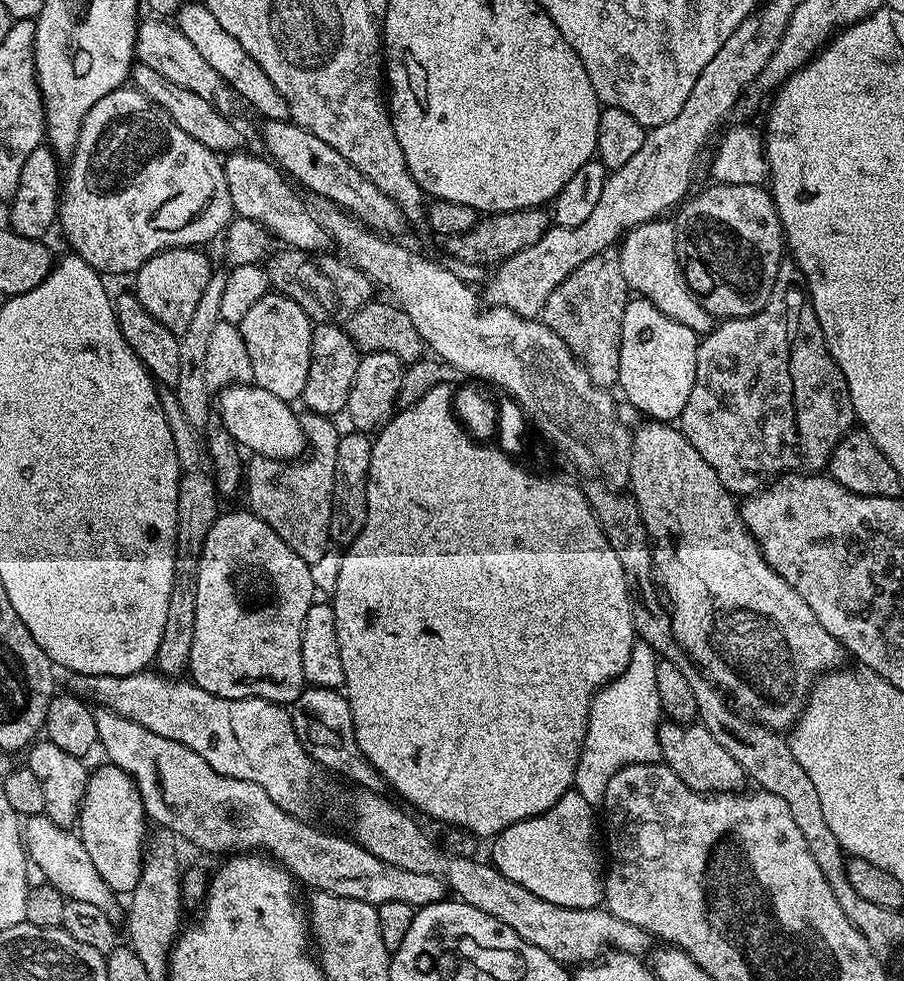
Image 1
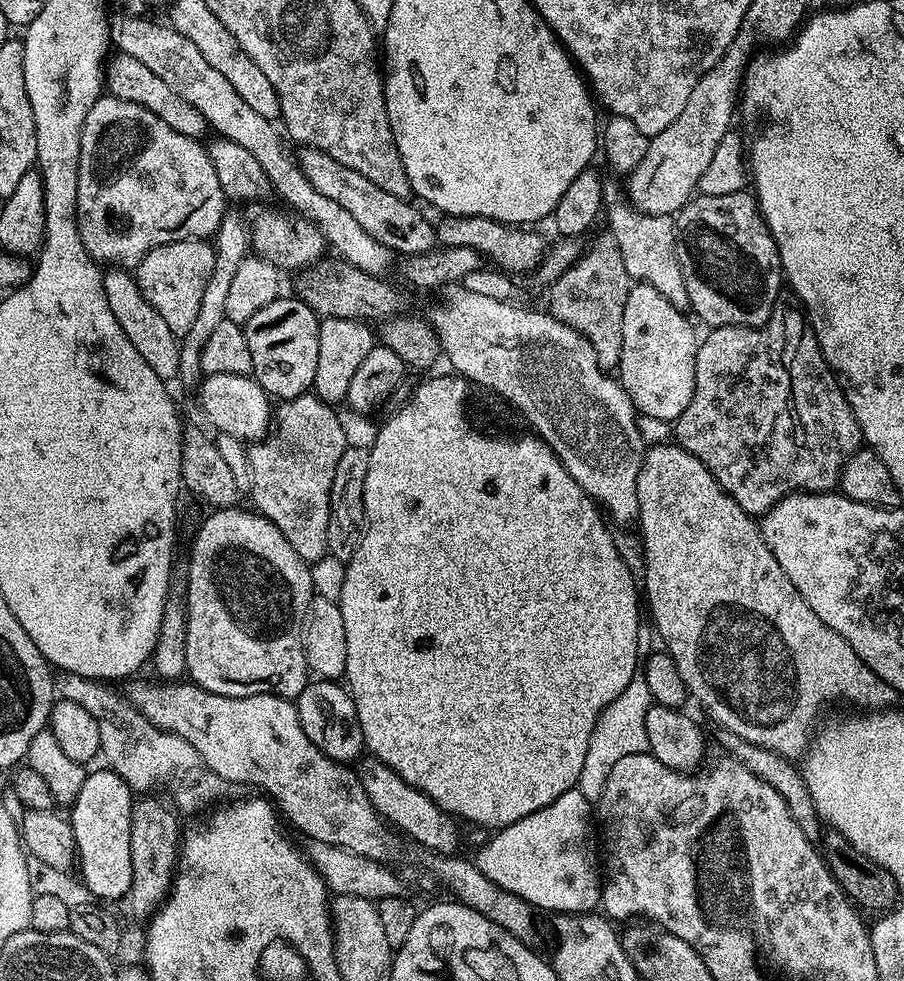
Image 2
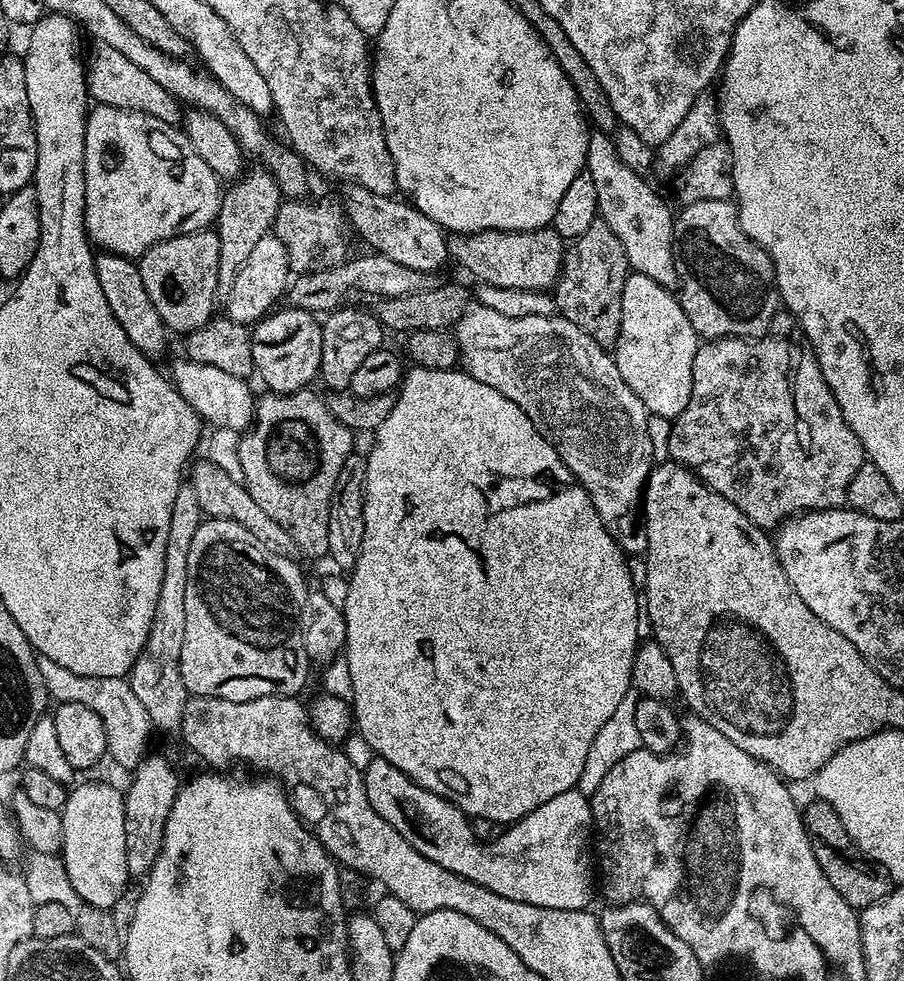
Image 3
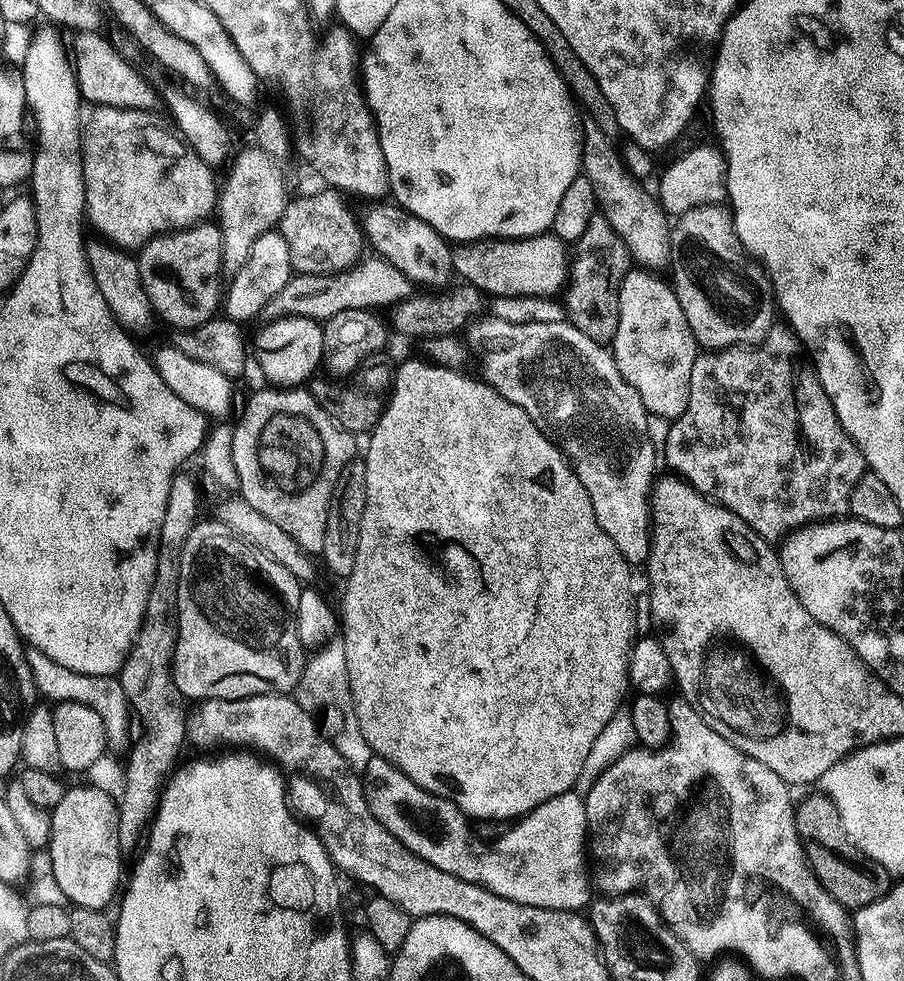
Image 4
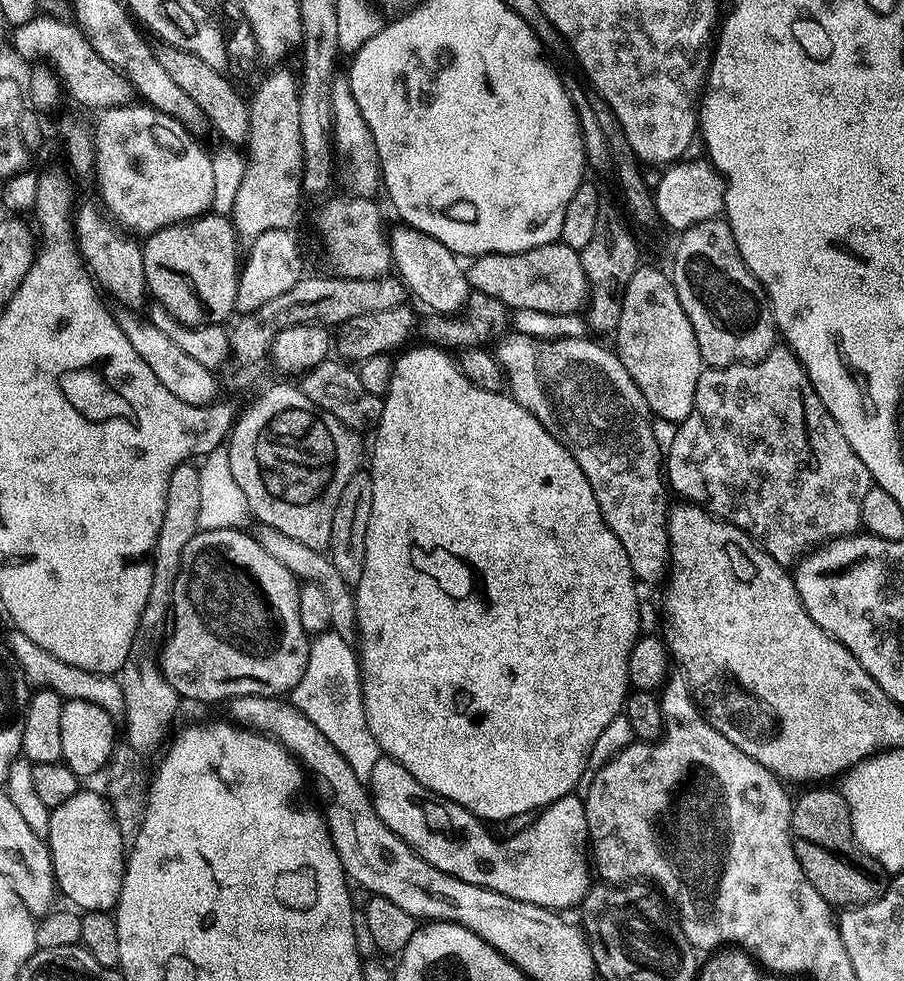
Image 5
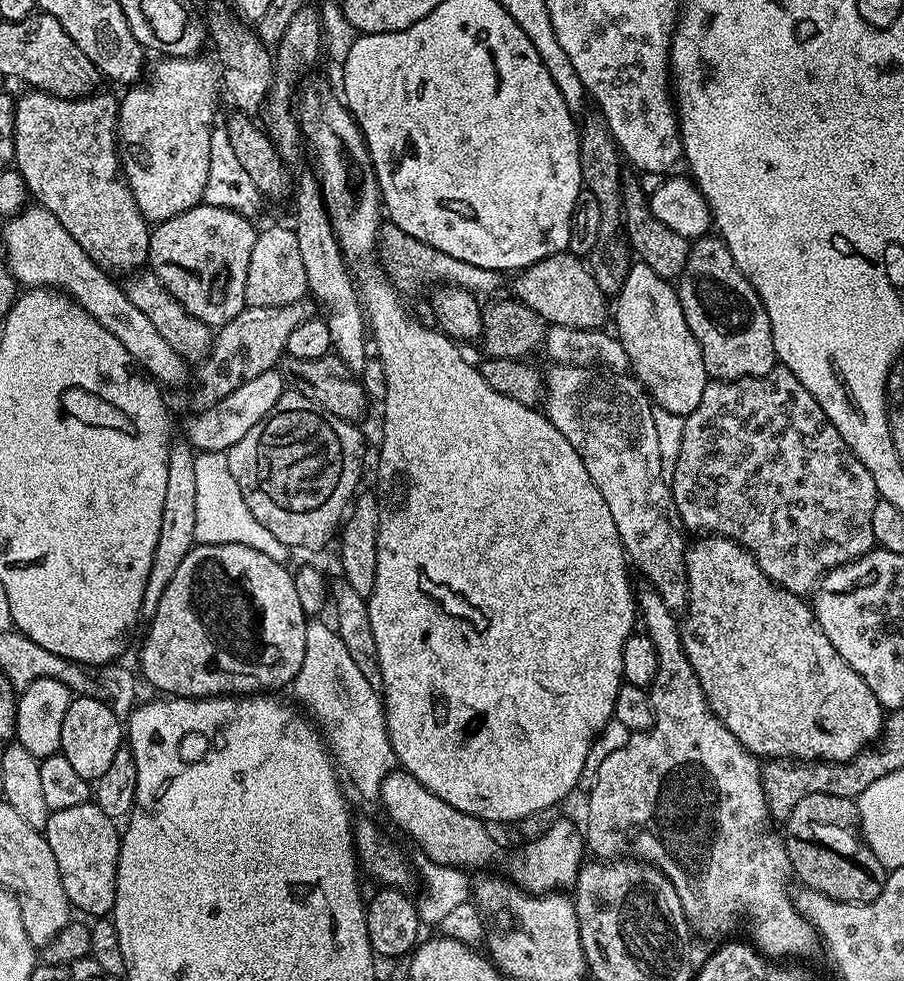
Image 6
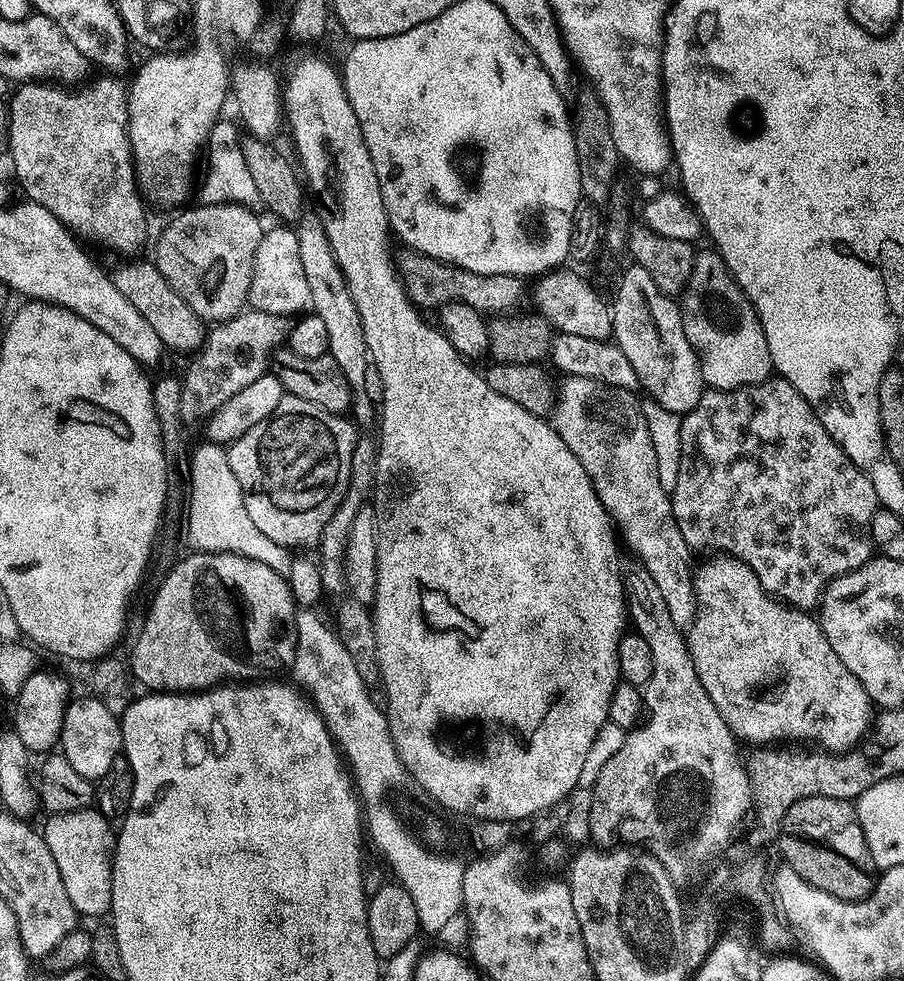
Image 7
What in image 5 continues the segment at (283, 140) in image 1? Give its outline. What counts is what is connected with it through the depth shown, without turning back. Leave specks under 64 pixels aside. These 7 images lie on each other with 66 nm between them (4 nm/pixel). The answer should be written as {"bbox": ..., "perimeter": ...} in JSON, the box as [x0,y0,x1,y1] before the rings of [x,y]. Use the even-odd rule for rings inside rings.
{"bbox":[391,226,470,314],"perimeter":[[[399,226],[391,229],[392,262],[405,289],[412,292],[422,303],[436,314],[456,314],[470,299],[468,279],[456,253],[451,252],[442,242],[422,234],[416,228]]]}

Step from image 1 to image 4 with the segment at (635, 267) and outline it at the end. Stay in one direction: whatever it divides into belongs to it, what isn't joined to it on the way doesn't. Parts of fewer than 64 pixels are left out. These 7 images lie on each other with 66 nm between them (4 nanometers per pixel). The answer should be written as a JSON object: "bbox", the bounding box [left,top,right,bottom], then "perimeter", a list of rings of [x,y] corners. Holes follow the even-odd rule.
{"bbox":[580,116,674,269],"perimeter":[[[584,116],[580,128],[584,132],[580,166],[590,186],[594,186],[599,211],[626,242],[629,255],[641,269],[667,269],[674,256],[668,213],[661,208],[659,199],[649,189],[641,187],[629,174],[621,153],[615,148],[617,145],[610,138],[606,138],[606,134],[602,134],[602,126],[596,125],[594,118]]]}

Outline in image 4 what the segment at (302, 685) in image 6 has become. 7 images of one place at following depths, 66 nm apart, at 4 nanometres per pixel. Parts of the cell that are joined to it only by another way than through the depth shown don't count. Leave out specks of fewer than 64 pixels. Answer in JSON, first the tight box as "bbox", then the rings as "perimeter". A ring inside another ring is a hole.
{"bbox":[294,642,373,770],"perimeter":[[[329,642],[322,648],[317,648],[307,657],[304,673],[294,689],[294,699],[302,710],[313,713],[318,717],[328,740],[357,770],[367,769],[373,758],[373,750],[369,746],[362,726],[356,717],[354,699],[352,697],[351,674],[347,666],[346,650],[343,643]]]}

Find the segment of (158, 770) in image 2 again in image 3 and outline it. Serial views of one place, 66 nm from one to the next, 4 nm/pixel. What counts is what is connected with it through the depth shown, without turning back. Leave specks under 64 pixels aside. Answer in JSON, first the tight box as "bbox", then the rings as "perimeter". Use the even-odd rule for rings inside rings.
{"bbox":[38,656,154,770],"perimeter":[[[45,656],[38,659],[38,674],[42,674],[42,682],[53,701],[62,704],[82,702],[82,706],[90,706],[90,710],[94,710],[94,714],[102,718],[102,730],[106,730],[107,755],[110,760],[112,756],[114,763],[132,770],[144,759],[144,747],[154,735],[152,719],[146,714],[142,702],[138,702],[125,677],[94,678],[90,674],[74,674],[74,670],[66,670],[66,666],[58,666],[58,662],[50,662],[50,658]]]}

